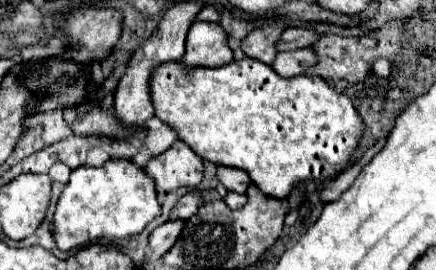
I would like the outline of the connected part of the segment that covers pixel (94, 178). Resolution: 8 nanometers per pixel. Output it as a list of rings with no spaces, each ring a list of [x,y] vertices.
[[[106,160],[102,166],[78,166],[72,170],[54,214],[54,240],[60,250],[86,246],[98,238],[118,240],[140,234],[148,222],[160,216],[156,184],[132,160]]]

